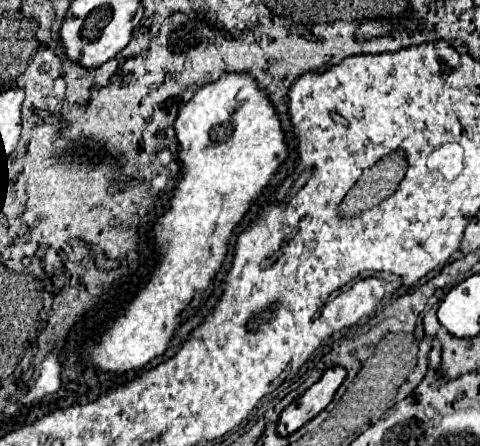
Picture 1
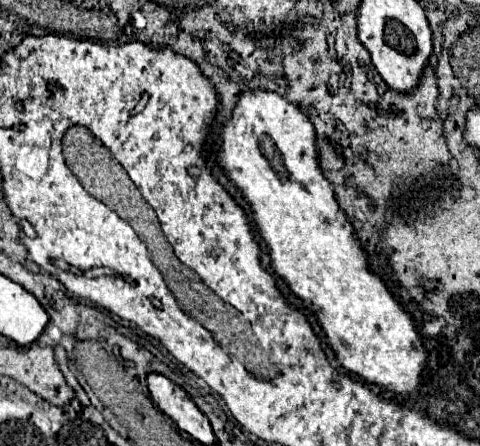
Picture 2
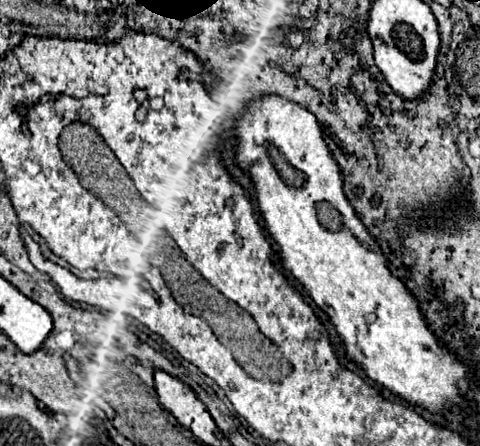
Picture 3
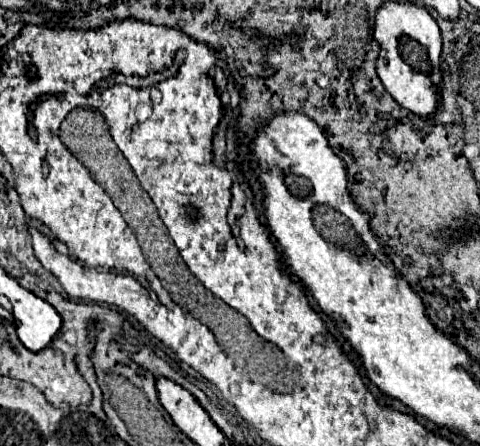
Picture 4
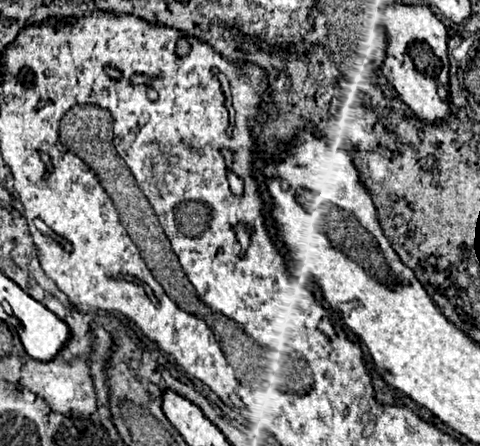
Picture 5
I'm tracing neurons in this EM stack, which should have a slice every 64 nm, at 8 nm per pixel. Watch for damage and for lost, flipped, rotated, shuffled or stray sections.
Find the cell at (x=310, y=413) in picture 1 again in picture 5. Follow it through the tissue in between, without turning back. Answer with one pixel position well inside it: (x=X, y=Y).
(x=203, y=437)

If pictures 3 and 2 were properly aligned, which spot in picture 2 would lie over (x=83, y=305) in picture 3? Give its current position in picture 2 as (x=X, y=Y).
(x=84, y=301)

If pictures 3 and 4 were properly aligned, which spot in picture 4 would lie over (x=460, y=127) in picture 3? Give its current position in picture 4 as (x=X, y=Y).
(x=458, y=131)

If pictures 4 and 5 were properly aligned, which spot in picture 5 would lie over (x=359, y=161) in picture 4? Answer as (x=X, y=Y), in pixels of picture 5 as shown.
(x=360, y=155)

